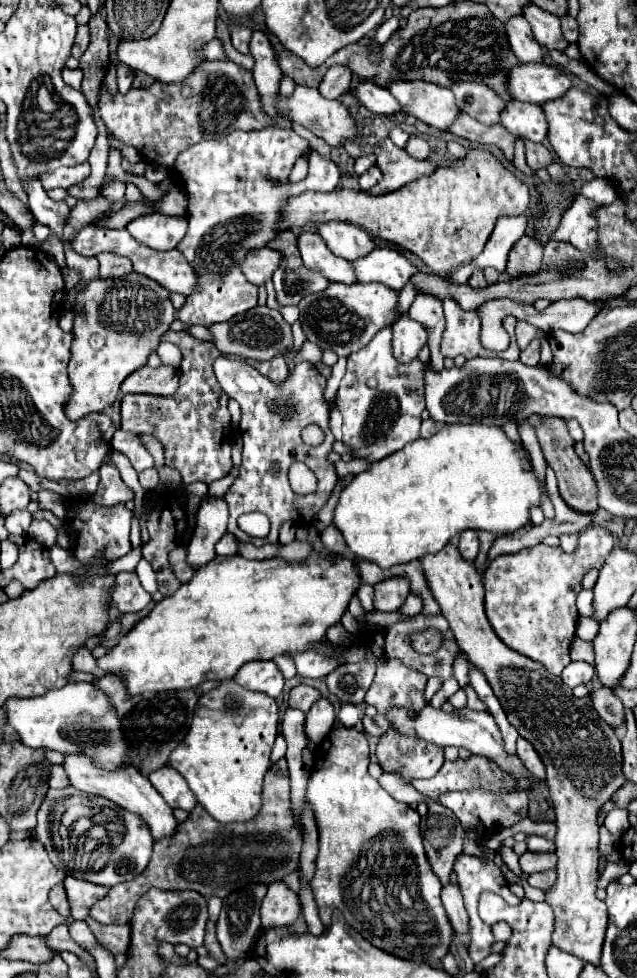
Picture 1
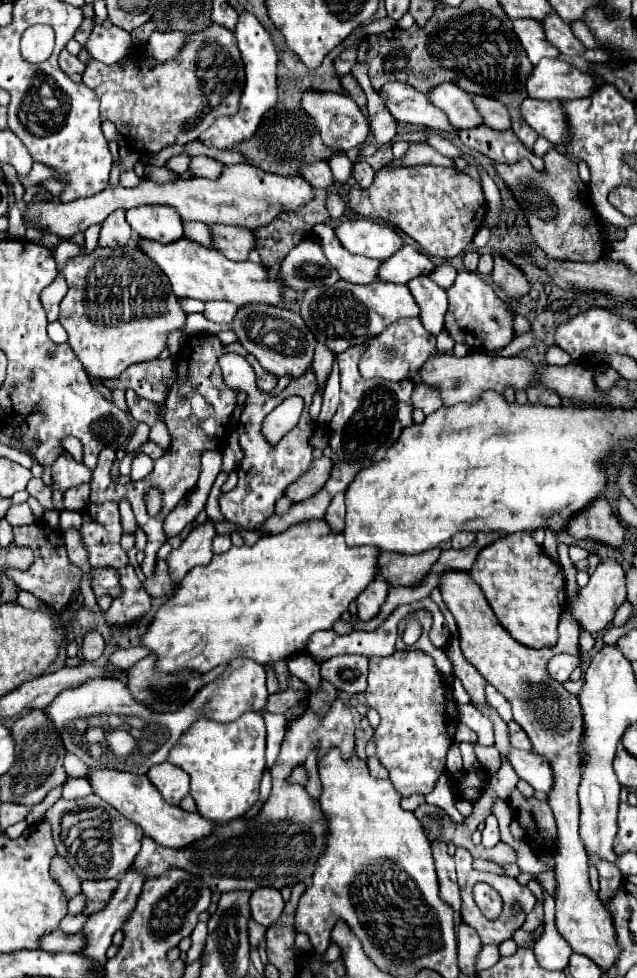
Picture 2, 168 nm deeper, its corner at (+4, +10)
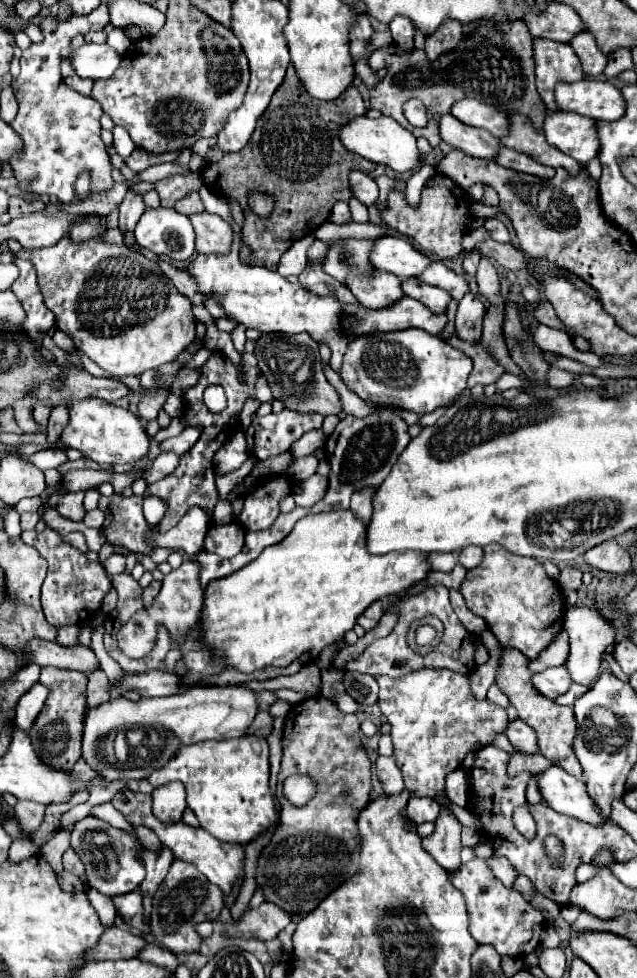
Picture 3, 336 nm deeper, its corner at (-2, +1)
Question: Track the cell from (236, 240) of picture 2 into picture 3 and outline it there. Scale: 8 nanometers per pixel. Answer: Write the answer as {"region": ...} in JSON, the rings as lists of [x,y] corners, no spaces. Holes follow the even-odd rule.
{"region":[[[197,213],[189,215],[191,225],[195,229],[195,245],[197,253],[217,253],[225,255],[231,249],[231,227],[215,213]]]}

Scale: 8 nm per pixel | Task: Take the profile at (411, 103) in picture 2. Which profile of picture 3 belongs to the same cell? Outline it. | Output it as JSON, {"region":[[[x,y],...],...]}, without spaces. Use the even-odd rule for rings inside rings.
{"region":[[[443,115],[439,121],[439,131],[441,131],[441,139],[473,157],[481,157],[481,159],[489,159],[493,161],[497,151],[501,151],[501,141],[493,135],[489,135],[489,131],[481,131],[477,127],[469,127],[465,123],[461,123],[459,119],[455,119],[453,115]]]}

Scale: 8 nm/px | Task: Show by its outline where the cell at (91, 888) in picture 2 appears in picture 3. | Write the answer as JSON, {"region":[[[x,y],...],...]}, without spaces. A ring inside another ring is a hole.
{"region":[[[125,893],[113,899],[115,907],[119,909],[119,913],[123,915],[125,923],[131,925],[133,929],[139,929],[141,933],[149,933],[149,927],[145,923],[145,915],[143,915],[143,903],[141,903],[141,895],[139,893]]]}

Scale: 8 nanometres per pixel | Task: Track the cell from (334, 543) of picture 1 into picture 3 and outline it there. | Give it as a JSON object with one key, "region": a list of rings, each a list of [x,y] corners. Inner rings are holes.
{"region":[[[363,487],[361,491],[355,491],[355,495],[351,497],[351,511],[365,523],[373,515],[373,495],[375,495],[375,491],[377,491],[377,487]]]}

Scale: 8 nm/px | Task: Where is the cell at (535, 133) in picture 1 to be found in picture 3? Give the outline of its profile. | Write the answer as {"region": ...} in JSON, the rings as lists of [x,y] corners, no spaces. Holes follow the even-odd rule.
{"region":[[[549,113],[545,117],[543,131],[553,147],[561,149],[565,155],[573,157],[579,163],[595,159],[601,147],[597,139],[597,121],[577,113]]]}

